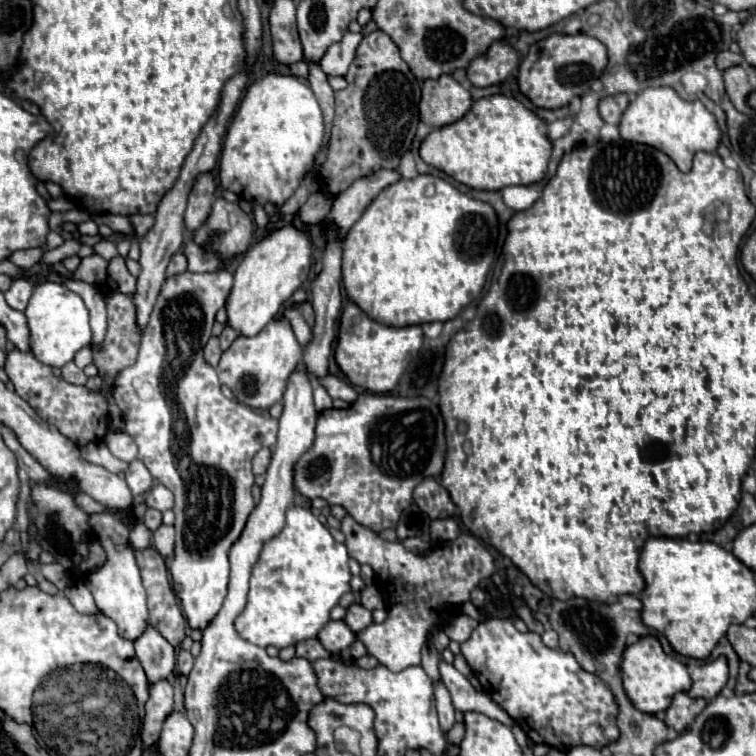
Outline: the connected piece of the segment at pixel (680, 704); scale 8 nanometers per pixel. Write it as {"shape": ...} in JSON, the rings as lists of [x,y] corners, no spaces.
{"shape":[[[686,692],[676,694],[672,706],[666,710],[664,722],[676,732],[682,732],[694,722],[694,718],[704,710],[704,706],[706,706],[706,700],[702,698],[690,698]]]}

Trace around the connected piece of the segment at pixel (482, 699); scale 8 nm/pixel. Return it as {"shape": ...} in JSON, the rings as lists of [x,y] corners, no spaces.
{"shape":[[[438,654],[440,678],[452,694],[452,704],[460,712],[482,712],[494,720],[500,720],[506,726],[512,726],[512,718],[484,692],[478,692],[464,674],[460,674],[452,664],[448,664],[442,654]]]}

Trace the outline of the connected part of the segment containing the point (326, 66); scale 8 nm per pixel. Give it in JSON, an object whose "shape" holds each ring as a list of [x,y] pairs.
{"shape":[[[346,32],[340,42],[332,44],[328,48],[328,52],[324,54],[324,58],[320,60],[320,68],[324,70],[324,74],[328,74],[328,76],[344,76],[350,62],[354,60],[356,48],[358,48],[362,38],[364,38],[362,32]]]}

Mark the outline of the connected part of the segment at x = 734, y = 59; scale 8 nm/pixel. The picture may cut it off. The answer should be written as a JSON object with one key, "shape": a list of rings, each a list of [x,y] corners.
{"shape":[[[730,50],[720,52],[720,54],[716,56],[716,64],[718,64],[720,70],[726,70],[726,68],[730,68],[730,66],[738,66],[738,64],[742,64],[742,62],[744,62],[744,58],[742,58],[740,54],[730,52]]]}

